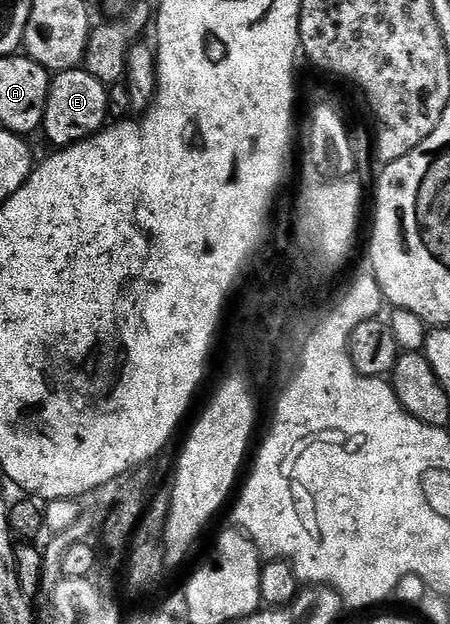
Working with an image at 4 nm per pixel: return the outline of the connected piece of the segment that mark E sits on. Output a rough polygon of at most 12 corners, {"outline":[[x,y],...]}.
{"outline":[[83,67],[50,80],[43,134],[53,147],[110,120],[109,89]]}

